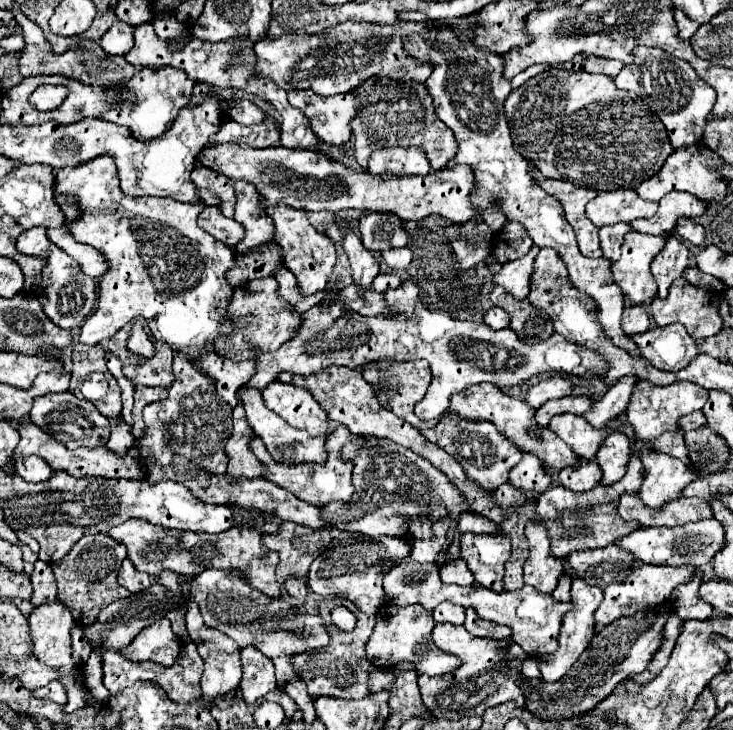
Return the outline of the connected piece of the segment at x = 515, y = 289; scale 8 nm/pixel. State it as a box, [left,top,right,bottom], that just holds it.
[493,245,539,299]

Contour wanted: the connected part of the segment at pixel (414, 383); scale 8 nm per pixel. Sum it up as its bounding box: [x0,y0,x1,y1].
[383,361,439,430]

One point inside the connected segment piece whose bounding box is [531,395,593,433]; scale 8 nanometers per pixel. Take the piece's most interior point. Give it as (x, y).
(578, 404)

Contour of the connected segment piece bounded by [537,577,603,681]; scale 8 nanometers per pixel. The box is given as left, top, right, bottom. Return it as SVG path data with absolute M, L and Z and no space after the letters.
M577 577L573 579L573 587L571 587L573 609L563 619L563 627L561 627L561 633L559 633L559 649L555 653L551 653L551 655L543 655L543 657L537 659L543 681L559 681L573 667L573 663L581 657L581 653L587 649L587 645L589 645L589 641L591 641L593 633L595 633L593 613L599 607L601 599L603 599L603 589L591 587L591 585L587 585L585 581L581 581Z

